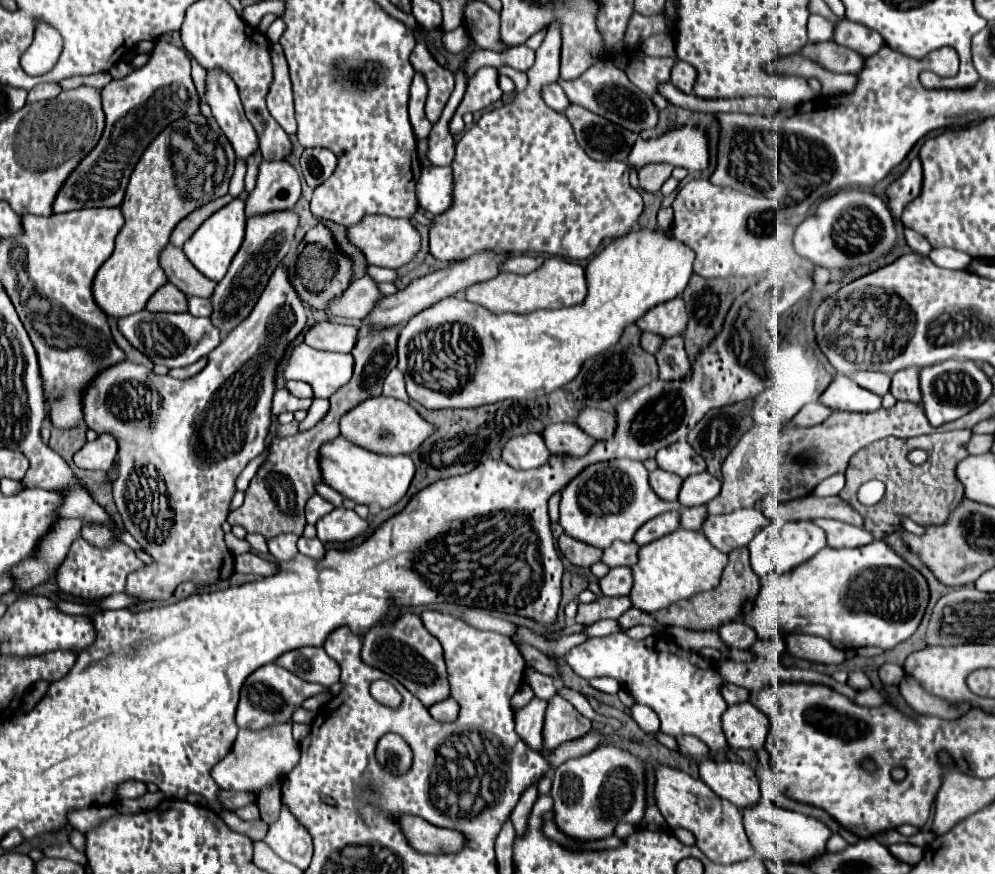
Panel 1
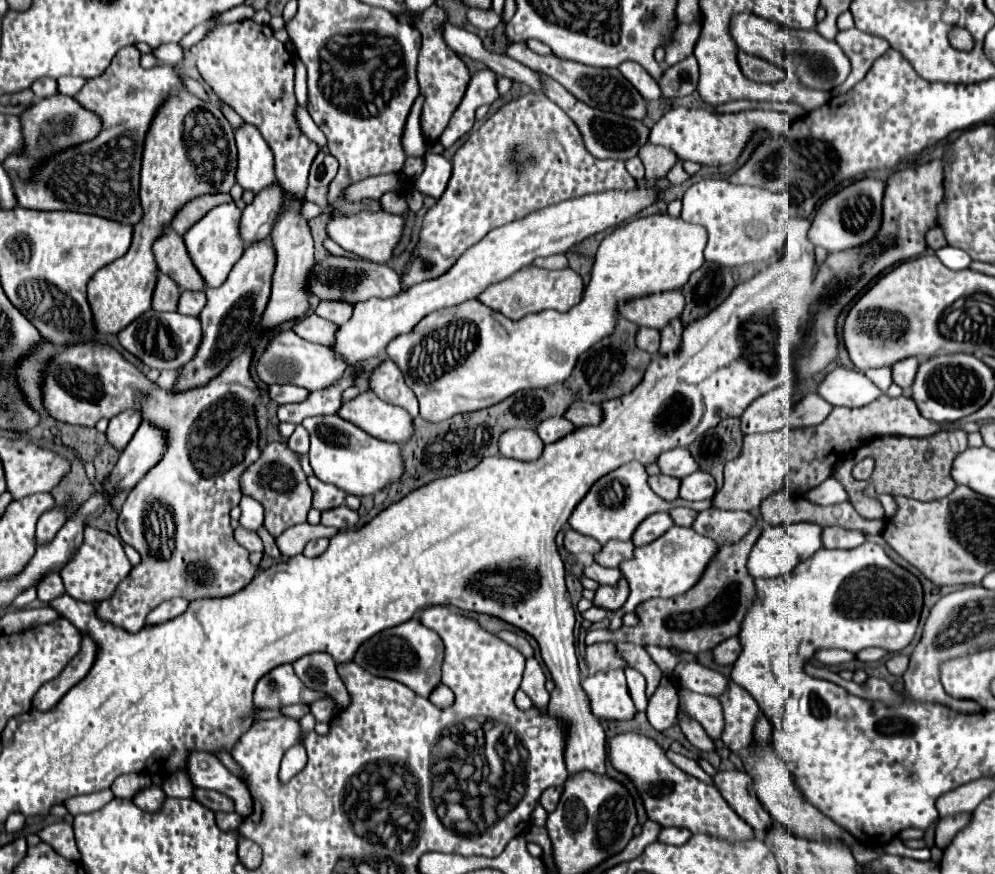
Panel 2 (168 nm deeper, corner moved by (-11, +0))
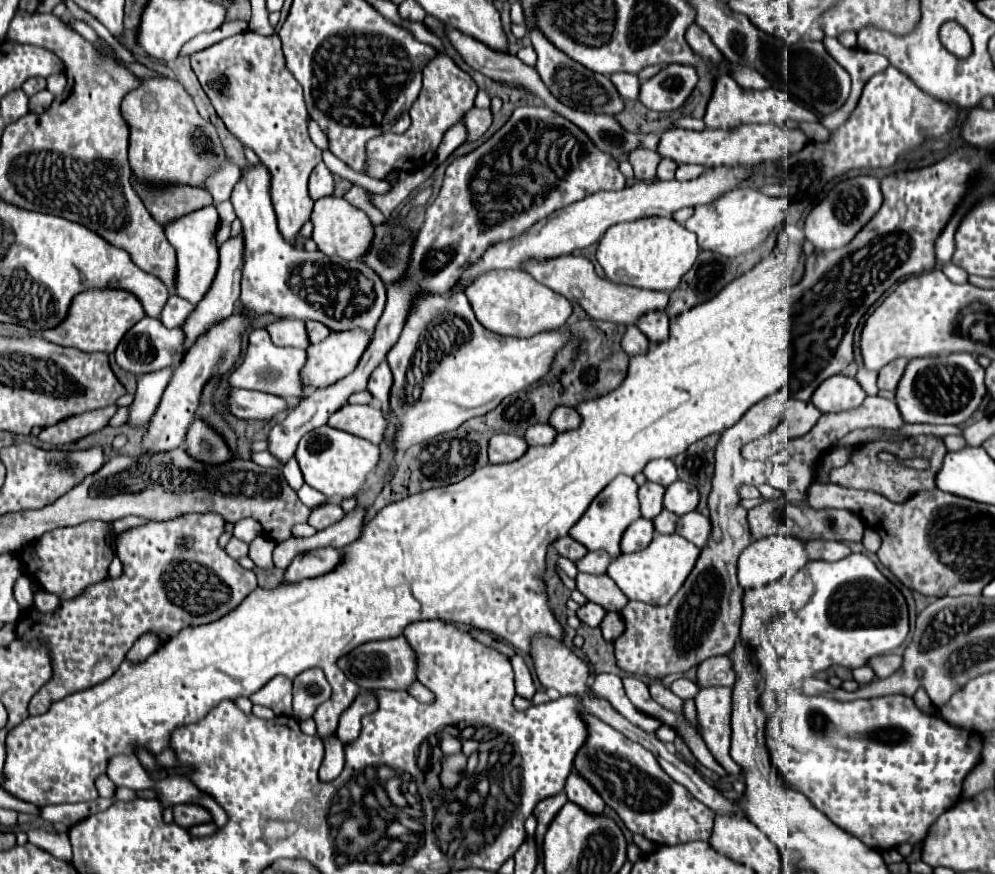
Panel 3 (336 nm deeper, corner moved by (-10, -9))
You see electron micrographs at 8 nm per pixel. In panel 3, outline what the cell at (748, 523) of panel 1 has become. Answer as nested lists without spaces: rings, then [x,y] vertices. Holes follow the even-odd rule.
[[[686,513],[678,521],[678,533],[702,549],[710,539],[710,517],[702,513]]]

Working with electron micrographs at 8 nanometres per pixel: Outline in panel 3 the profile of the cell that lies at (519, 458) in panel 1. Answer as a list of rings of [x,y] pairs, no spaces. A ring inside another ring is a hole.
[[[494,435],[490,439],[490,447],[488,447],[488,455],[490,455],[490,463],[510,463],[518,457],[522,457],[526,453],[528,445],[522,437],[516,435]]]

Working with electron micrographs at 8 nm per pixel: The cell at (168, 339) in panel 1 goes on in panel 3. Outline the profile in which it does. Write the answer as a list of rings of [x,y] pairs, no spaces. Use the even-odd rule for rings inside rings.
[[[144,317],[142,321],[138,321],[126,333],[126,337],[122,337],[122,341],[118,343],[118,349],[116,349],[116,363],[124,371],[130,371],[134,375],[152,373],[154,369],[166,369],[166,365],[178,365],[182,361],[182,357],[184,357],[184,353],[182,353],[182,329],[180,327],[166,329],[160,323],[160,319],[152,319],[152,317]]]

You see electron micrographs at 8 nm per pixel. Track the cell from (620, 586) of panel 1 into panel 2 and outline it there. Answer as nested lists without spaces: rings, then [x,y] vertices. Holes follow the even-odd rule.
[[[623,580],[623,586],[599,586],[593,598],[593,606],[603,608],[607,612],[617,612],[627,600],[627,580]]]

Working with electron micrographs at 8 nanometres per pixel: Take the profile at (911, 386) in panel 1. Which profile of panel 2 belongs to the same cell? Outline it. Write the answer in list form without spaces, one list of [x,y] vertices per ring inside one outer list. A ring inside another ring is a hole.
[[[909,356],[905,360],[899,360],[899,362],[895,362],[891,366],[891,370],[893,370],[893,382],[897,386],[901,386],[905,394],[911,392],[911,384],[913,384],[913,378],[915,378],[917,368],[919,368],[919,358],[915,358],[915,356]]]

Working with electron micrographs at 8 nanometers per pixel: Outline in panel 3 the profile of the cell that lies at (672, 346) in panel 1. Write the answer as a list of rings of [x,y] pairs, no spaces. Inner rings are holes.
[[[648,313],[638,321],[638,329],[652,343],[662,343],[670,335],[670,319],[666,317],[666,313]]]

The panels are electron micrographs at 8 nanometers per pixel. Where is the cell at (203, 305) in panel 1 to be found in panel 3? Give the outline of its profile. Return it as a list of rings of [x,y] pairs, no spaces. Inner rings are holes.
[[[172,295],[160,315],[160,321],[166,327],[180,327],[182,321],[186,321],[186,317],[190,317],[190,311],[194,311],[194,307],[188,301],[182,301],[182,297]]]

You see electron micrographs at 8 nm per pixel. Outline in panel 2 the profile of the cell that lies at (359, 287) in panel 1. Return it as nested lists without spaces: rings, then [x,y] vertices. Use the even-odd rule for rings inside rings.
[[[319,302],[319,306],[315,308],[317,316],[323,316],[325,320],[333,322],[333,324],[345,324],[347,318],[351,316],[353,306],[351,304],[335,304],[335,302]]]

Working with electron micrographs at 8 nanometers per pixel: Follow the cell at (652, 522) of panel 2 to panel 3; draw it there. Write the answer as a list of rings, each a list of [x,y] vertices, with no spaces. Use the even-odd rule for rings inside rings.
[[[638,519],[634,521],[634,525],[630,525],[622,537],[622,553],[636,553],[642,551],[646,545],[650,545],[650,541],[654,539],[654,523],[646,521],[646,519]]]

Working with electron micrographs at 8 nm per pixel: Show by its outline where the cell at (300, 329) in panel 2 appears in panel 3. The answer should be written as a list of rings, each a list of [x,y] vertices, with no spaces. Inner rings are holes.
[[[280,319],[276,323],[270,323],[266,327],[272,341],[280,347],[298,347],[306,349],[310,345],[310,339],[306,337],[306,323],[298,319]]]

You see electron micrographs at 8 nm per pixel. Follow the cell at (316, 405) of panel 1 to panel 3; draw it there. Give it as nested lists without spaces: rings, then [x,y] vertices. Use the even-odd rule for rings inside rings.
[[[292,457],[292,459],[282,467],[282,473],[284,473],[286,481],[290,483],[290,487],[292,487],[294,491],[304,483],[302,473],[300,473],[300,469],[298,469],[298,461],[294,461],[294,457]]]

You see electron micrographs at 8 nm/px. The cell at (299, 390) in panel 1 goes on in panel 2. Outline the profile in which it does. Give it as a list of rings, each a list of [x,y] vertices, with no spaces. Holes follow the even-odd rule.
[[[273,384],[273,386],[269,386],[267,388],[267,392],[269,392],[269,398],[273,400],[273,402],[277,402],[279,406],[281,404],[289,404],[289,402],[299,402],[299,400],[303,400],[303,398],[307,398],[307,390],[303,390],[303,388],[295,388],[295,386],[279,386],[279,384]]]

